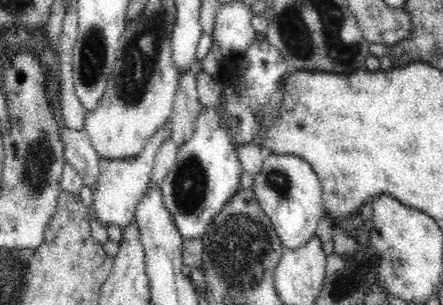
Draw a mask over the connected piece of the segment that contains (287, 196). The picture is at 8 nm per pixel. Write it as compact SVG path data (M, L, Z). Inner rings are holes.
M269 153L263 167L254 175L252 190L263 211L267 213L285 248L305 245L322 220L324 199L322 183L315 170L302 157L291 153Z

